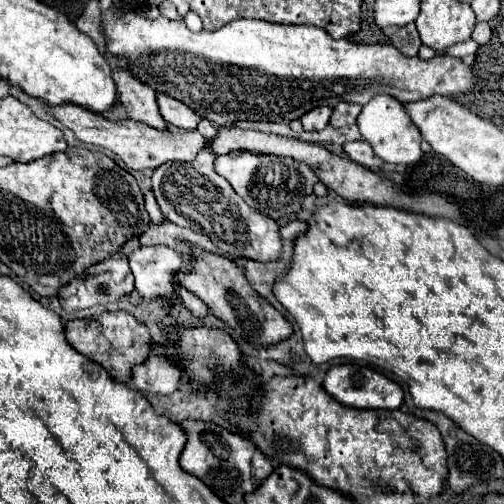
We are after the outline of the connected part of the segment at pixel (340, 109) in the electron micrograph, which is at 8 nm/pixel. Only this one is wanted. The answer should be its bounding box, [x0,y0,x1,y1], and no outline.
[331,102,361,128]

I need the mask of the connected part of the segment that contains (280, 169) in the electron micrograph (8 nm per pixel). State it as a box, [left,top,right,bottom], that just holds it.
[215,152,317,220]

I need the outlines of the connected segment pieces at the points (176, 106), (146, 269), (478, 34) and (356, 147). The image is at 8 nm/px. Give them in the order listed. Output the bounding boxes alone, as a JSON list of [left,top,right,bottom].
[[157,92,201,130],[129,246,183,298],[471,22,491,44],[343,140,383,170]]

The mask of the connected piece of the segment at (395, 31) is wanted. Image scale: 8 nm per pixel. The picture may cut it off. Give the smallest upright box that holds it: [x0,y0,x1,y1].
[383,24,421,56]

